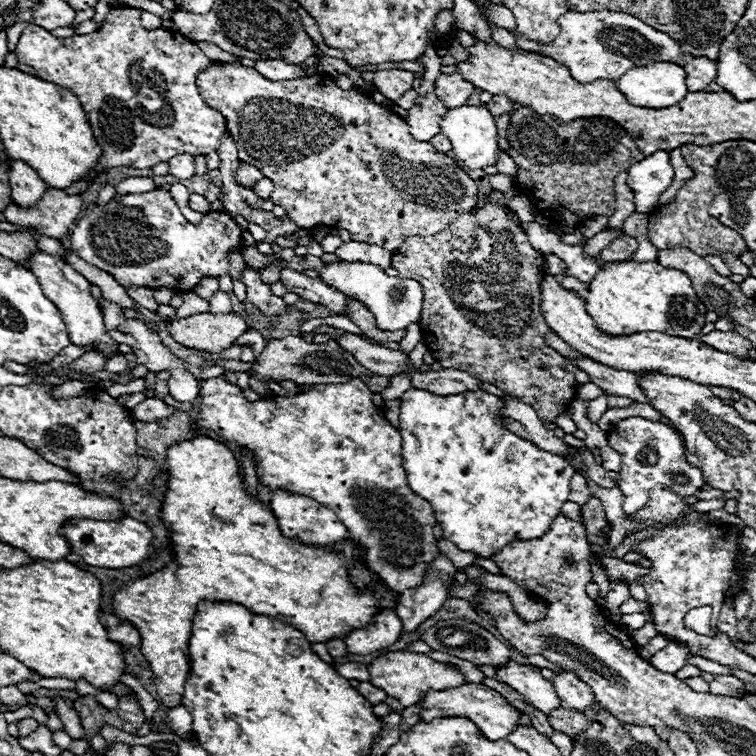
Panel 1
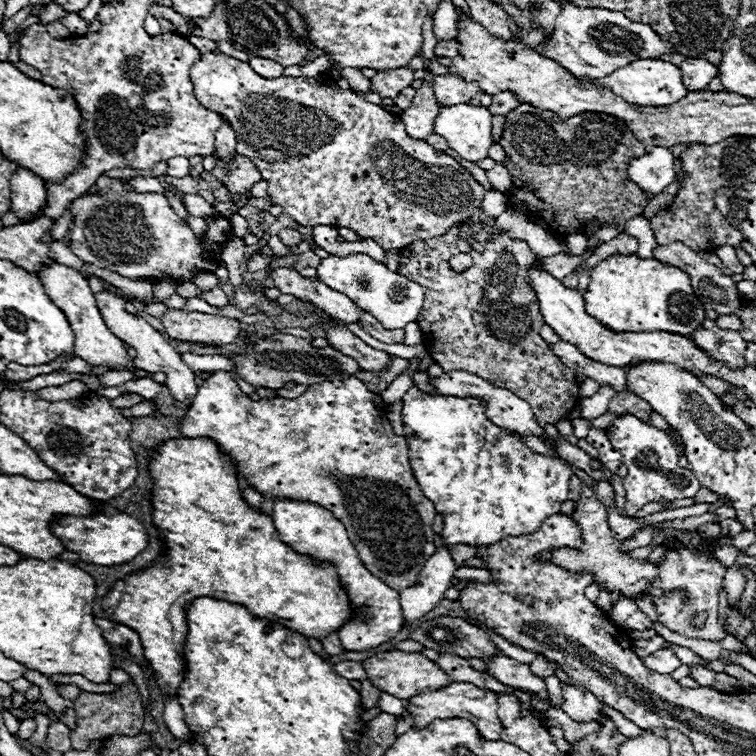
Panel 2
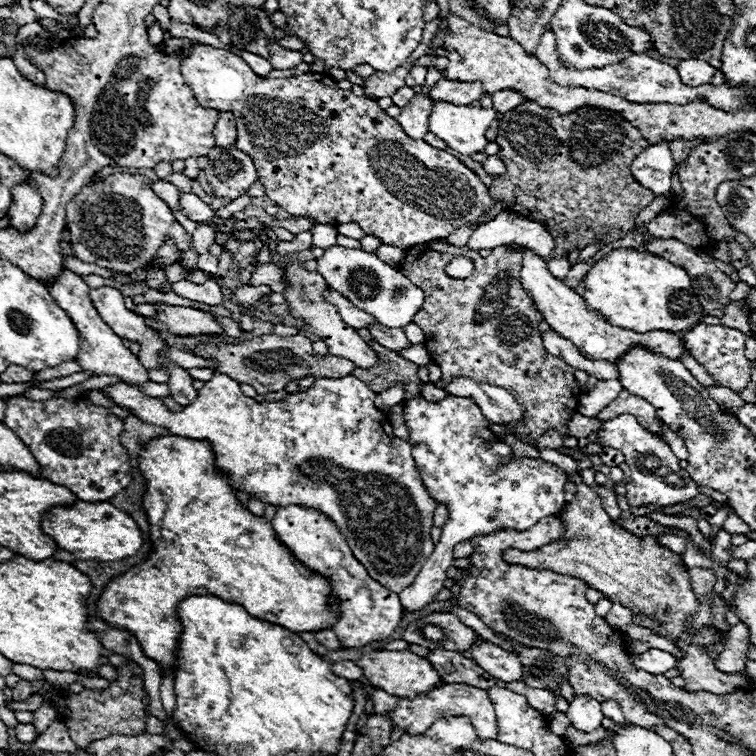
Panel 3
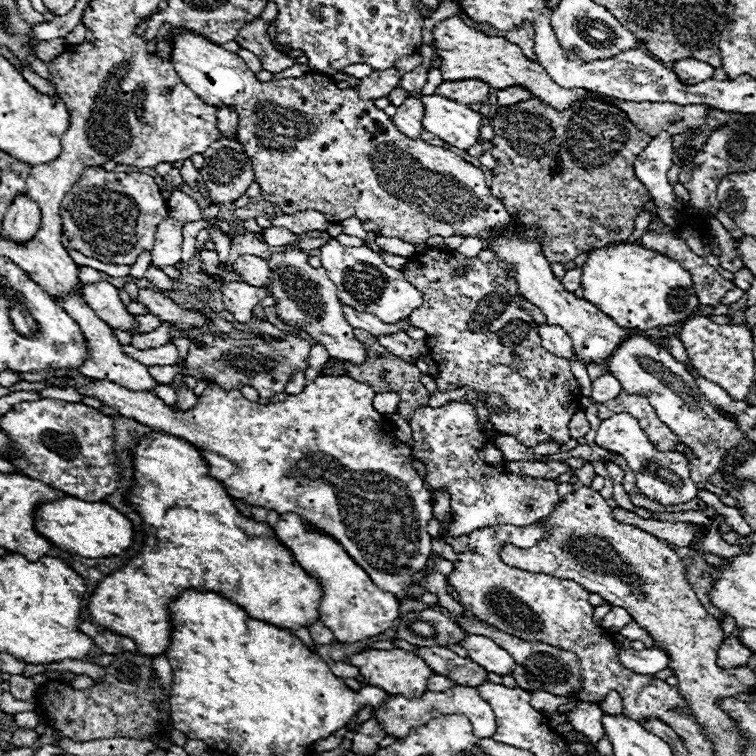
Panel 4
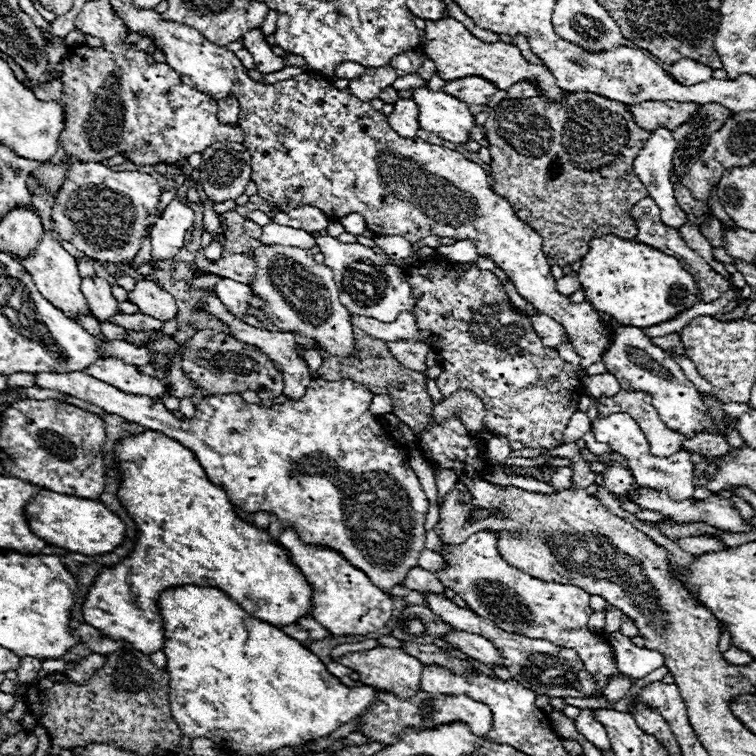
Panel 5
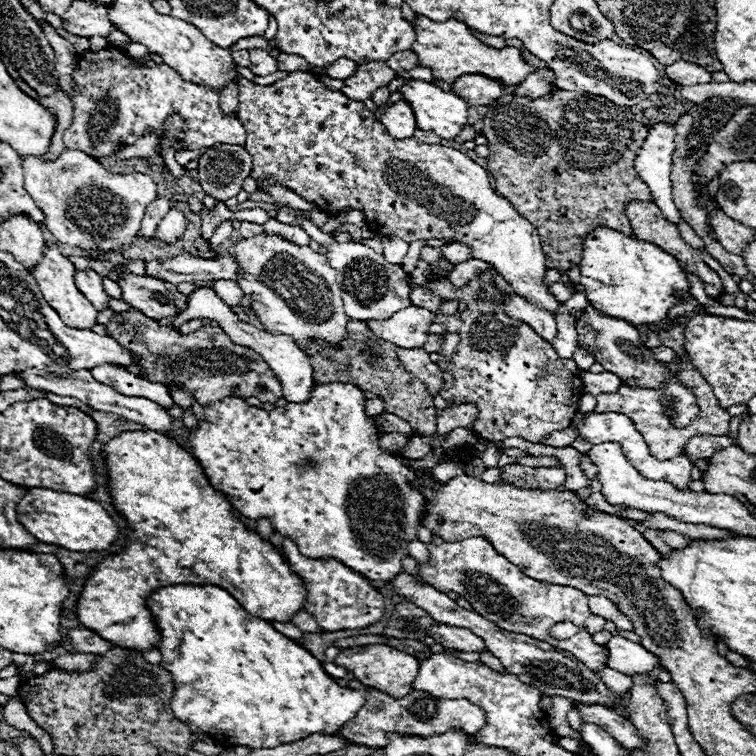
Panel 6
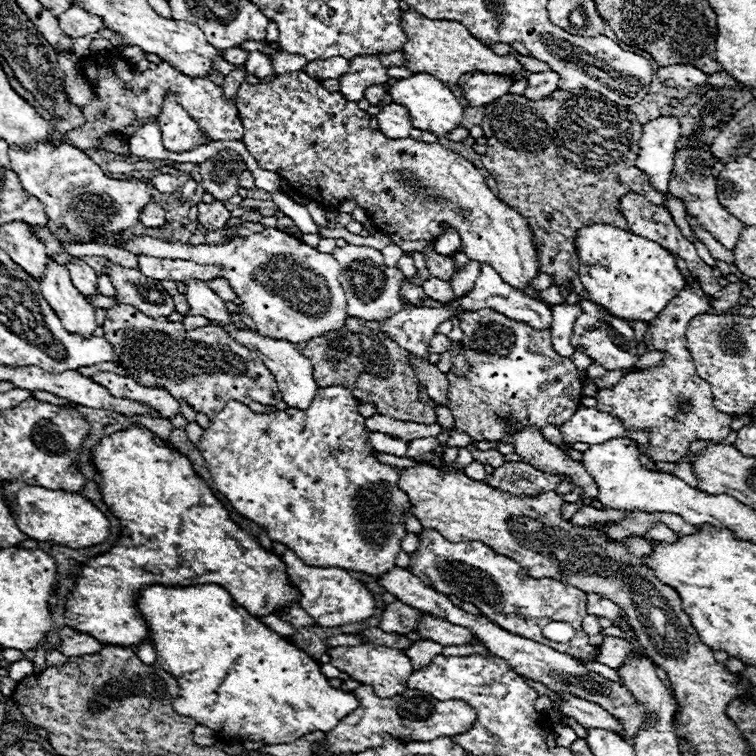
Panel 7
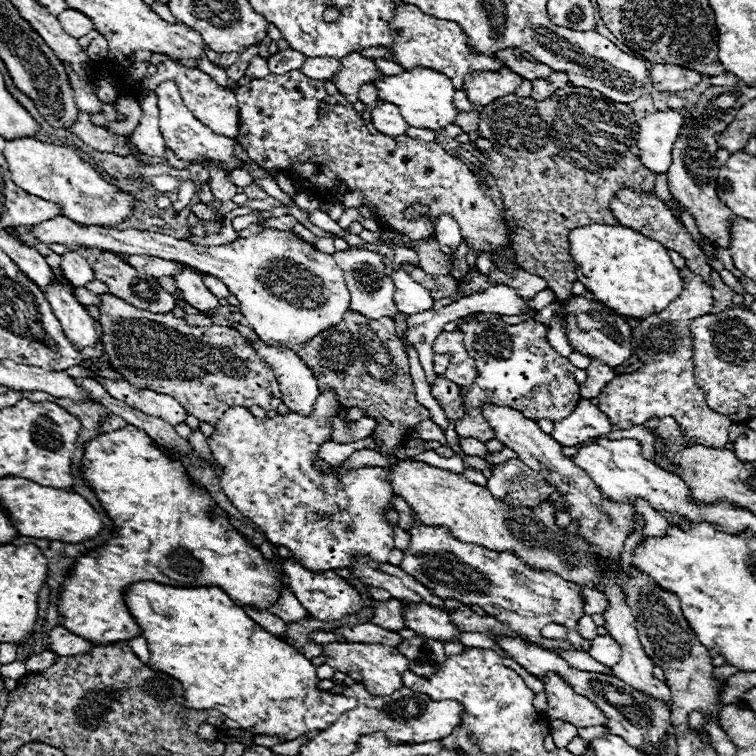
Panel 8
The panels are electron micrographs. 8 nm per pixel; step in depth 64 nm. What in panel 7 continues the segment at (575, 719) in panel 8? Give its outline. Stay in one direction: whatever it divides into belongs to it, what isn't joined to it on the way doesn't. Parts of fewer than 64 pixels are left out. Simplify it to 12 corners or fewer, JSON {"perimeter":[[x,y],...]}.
{"perimeter":[[562,696],[564,716],[622,736],[620,720],[598,704]]}

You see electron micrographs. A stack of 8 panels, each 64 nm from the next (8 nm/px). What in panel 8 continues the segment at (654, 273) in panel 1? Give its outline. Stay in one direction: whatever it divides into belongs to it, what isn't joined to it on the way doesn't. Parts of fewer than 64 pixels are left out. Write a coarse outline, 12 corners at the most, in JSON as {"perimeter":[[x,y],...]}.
{"perimeter":[[624,226],[570,232],[578,280],[624,318],[682,290],[668,250]]}

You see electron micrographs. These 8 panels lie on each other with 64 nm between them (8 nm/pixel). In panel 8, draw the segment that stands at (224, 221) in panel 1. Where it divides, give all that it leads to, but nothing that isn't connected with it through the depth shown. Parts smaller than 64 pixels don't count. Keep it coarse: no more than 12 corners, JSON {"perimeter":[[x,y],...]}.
{"perimeter":[[6,142],[24,192],[112,228],[138,204],[68,146]]}

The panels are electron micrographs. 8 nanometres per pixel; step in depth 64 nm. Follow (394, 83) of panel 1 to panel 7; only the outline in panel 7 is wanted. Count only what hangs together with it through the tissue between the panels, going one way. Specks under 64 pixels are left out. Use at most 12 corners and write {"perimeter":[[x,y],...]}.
{"perimeter":[[376,56],[350,60],[340,78],[346,100],[362,100],[366,88],[390,80]]}

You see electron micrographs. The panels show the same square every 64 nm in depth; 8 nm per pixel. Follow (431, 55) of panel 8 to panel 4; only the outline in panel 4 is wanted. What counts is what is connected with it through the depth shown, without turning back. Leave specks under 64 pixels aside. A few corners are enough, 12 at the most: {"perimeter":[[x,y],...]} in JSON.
{"perimeter":[[458,16],[438,22],[444,80],[520,84],[558,110],[596,98],[560,88],[544,66],[506,38]]}

